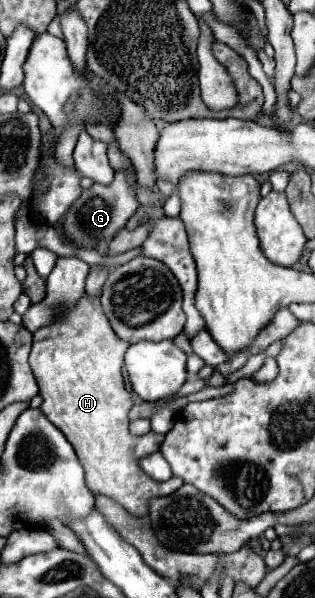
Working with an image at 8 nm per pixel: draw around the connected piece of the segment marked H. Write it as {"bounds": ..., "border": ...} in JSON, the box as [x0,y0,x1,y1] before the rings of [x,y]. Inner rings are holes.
{"bounds":[30,298,184,516],"border":[[[80,298],[80,306],[60,322],[60,326],[46,326],[44,330],[34,332],[34,344],[30,352],[30,366],[36,376],[36,382],[40,386],[40,396],[42,396],[42,412],[48,420],[52,420],[68,438],[68,442],[74,446],[84,472],[86,472],[86,486],[94,496],[108,496],[114,502],[118,502],[124,510],[128,510],[132,516],[146,516],[148,514],[148,504],[152,498],[158,496],[168,496],[176,492],[184,482],[182,479],[173,476],[166,482],[156,482],[150,478],[140,466],[138,460],[158,452],[164,436],[156,432],[148,432],[144,436],[134,436],[130,434],[130,418],[128,412],[132,408],[132,398],[126,392],[124,376],[122,376],[122,366],[124,366],[124,354],[128,350],[128,344],[120,340],[114,330],[108,324],[108,318],[102,312],[100,298]]]}

